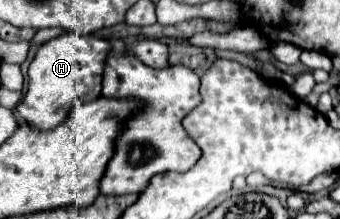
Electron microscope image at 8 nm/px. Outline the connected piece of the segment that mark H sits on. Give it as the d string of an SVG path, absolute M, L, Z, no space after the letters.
M63 33L43 43L29 65L29 87L23 103L17 105L17 113L25 125L35 131L47 131L67 119L67 113L75 105L95 101L101 95L101 77L105 55L111 45L91 35L81 37L75 33Z

